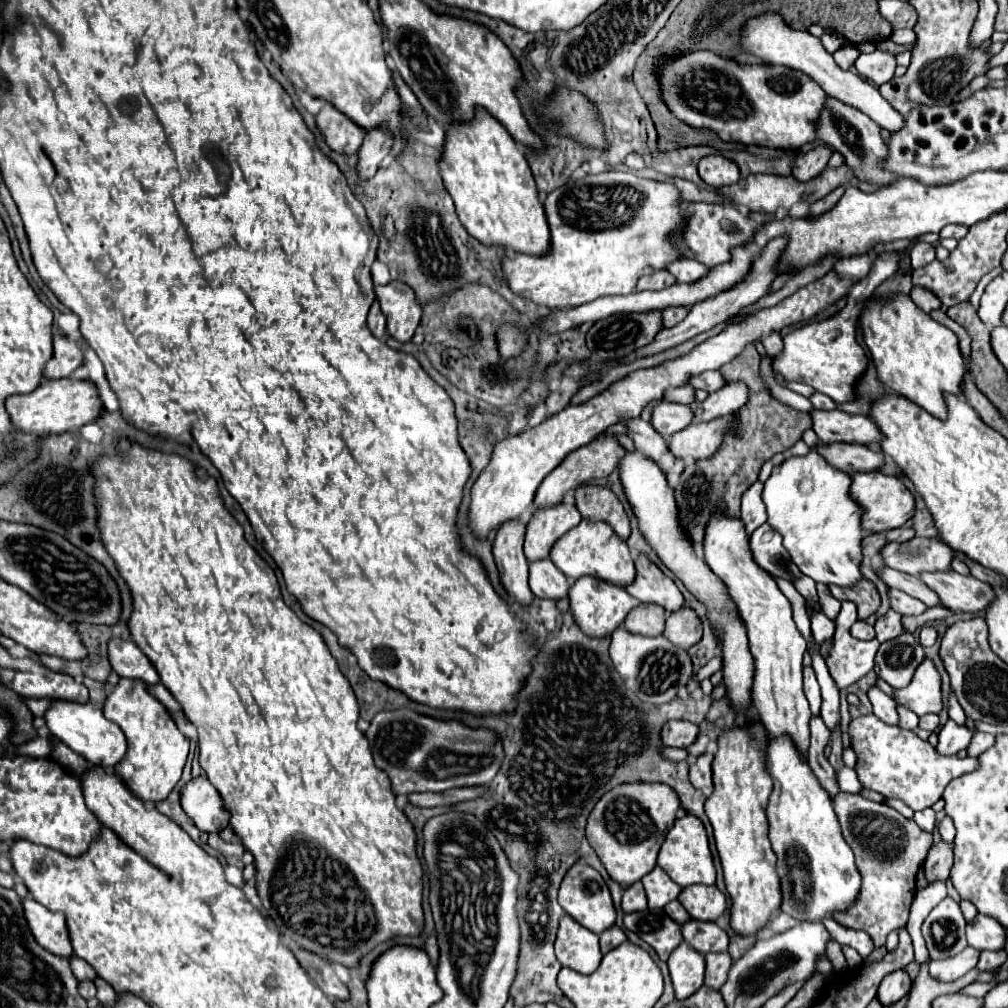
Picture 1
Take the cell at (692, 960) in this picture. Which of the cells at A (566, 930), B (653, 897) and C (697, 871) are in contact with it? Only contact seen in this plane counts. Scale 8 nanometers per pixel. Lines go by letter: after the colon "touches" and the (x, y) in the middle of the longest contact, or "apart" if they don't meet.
A: apart
B: apart
C: apart

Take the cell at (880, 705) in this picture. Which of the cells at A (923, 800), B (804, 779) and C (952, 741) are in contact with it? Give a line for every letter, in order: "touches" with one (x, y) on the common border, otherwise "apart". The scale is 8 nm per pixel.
A: touches (884, 722)
B: apart
C: apart

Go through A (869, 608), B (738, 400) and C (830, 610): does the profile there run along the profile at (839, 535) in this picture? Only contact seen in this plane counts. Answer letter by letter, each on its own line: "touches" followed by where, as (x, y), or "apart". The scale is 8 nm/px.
A: touches (845, 586)
B: apart
C: touches (822, 583)

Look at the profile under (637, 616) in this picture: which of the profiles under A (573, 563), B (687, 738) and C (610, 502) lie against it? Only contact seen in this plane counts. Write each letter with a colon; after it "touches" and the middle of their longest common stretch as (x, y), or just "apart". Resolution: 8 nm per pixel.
A: apart
B: apart
C: apart

